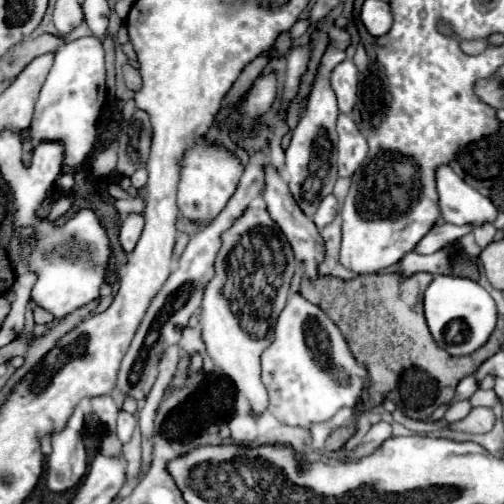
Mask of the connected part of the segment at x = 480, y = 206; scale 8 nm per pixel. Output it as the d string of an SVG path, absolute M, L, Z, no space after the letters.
M449 165L435 169L441 219L455 225L481 225L497 217L495 205L475 187L463 181Z

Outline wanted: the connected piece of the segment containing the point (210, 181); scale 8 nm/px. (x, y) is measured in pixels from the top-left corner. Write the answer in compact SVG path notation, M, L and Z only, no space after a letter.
M203 141L197 143L185 153L181 161L181 181L177 191L177 205L181 215L205 225L213 221L219 211L223 211L223 207L227 205L227 199L233 195L241 173L243 165L235 155L227 153L221 147L207 147Z

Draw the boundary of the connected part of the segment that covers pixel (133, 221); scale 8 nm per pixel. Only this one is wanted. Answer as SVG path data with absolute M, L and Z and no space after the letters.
M129 214L123 220L119 231L119 243L126 253L131 253L135 249L144 224L145 221L141 214Z

